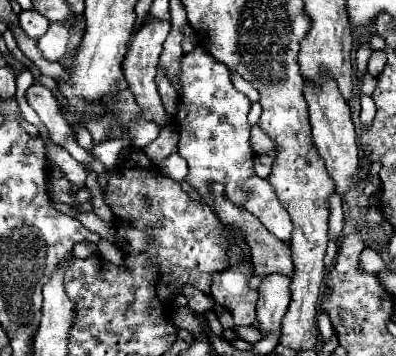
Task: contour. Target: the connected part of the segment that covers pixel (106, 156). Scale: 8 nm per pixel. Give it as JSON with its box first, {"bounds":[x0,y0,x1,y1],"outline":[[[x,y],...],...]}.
{"bounds":[91,135,131,171],"outline":[[[125,135],[123,139],[107,139],[103,143],[95,143],[93,149],[91,149],[91,153],[93,153],[93,157],[97,157],[97,159],[103,161],[103,165],[107,167],[107,171],[111,171],[111,167],[115,167],[113,163],[117,161],[117,155],[119,155],[121,147],[129,147],[129,143],[131,143],[129,135]]]}

